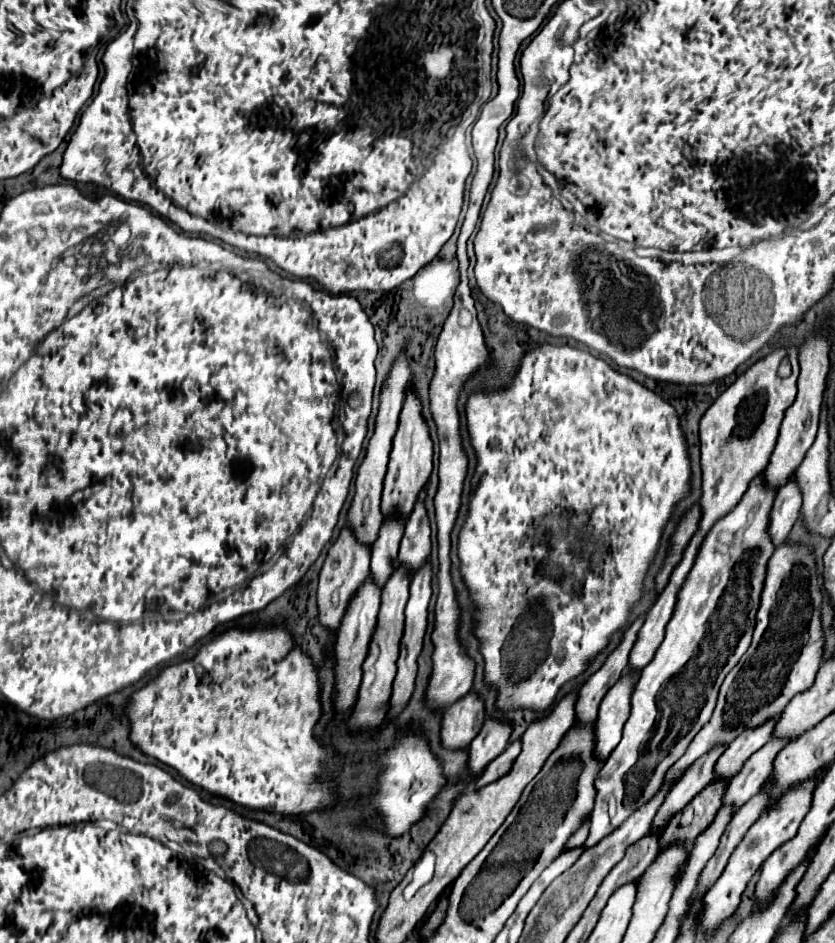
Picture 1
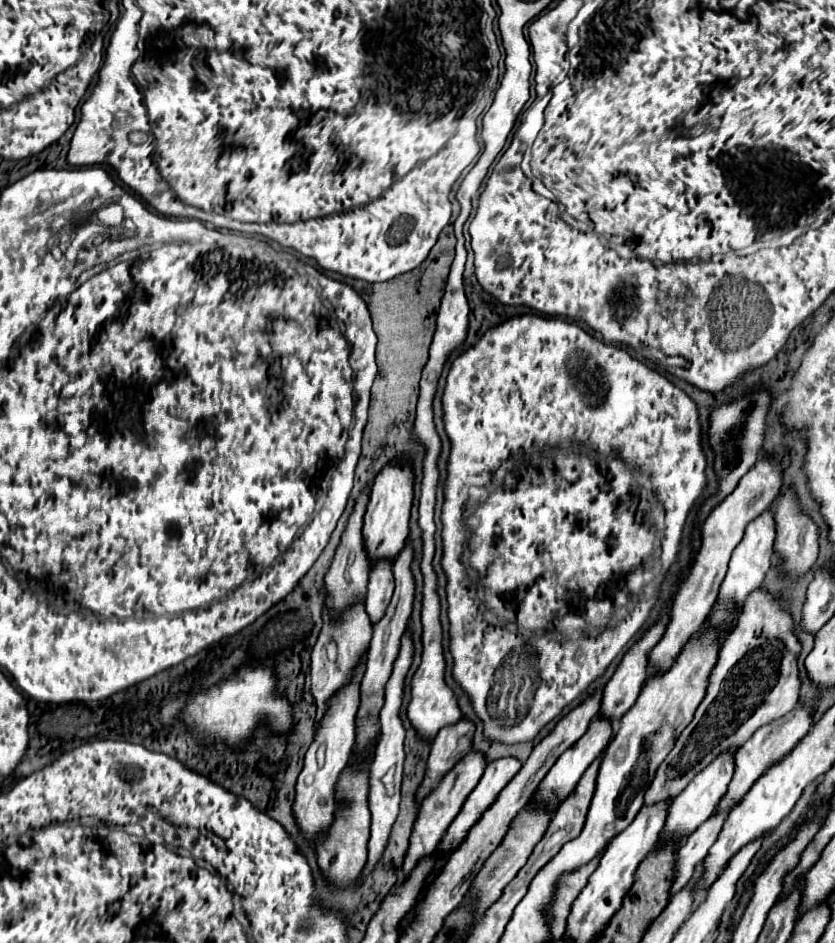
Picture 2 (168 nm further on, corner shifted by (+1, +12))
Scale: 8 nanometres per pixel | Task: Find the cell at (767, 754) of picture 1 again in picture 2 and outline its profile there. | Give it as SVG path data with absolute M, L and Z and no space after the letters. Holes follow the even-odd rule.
M712 814L710 820L706 820L678 850L676 854L676 872L674 872L674 880L670 886L670 896L676 894L678 890L682 890L694 876L696 864L706 856L710 844L714 844L714 840L718 838L718 832L722 830L726 816L724 814Z

